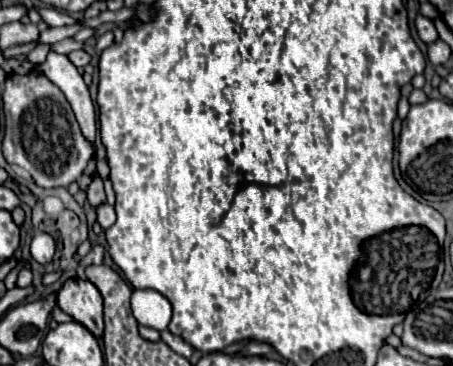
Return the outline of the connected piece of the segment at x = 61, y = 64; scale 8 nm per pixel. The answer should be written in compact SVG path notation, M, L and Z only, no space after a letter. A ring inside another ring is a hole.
M50 52L46 62L40 66L42 74L48 76L66 96L66 100L70 102L76 120L84 132L84 136L94 142L96 138L96 114L94 114L94 104L88 92L88 86L84 84L80 72L76 70L76 66L62 54Z

